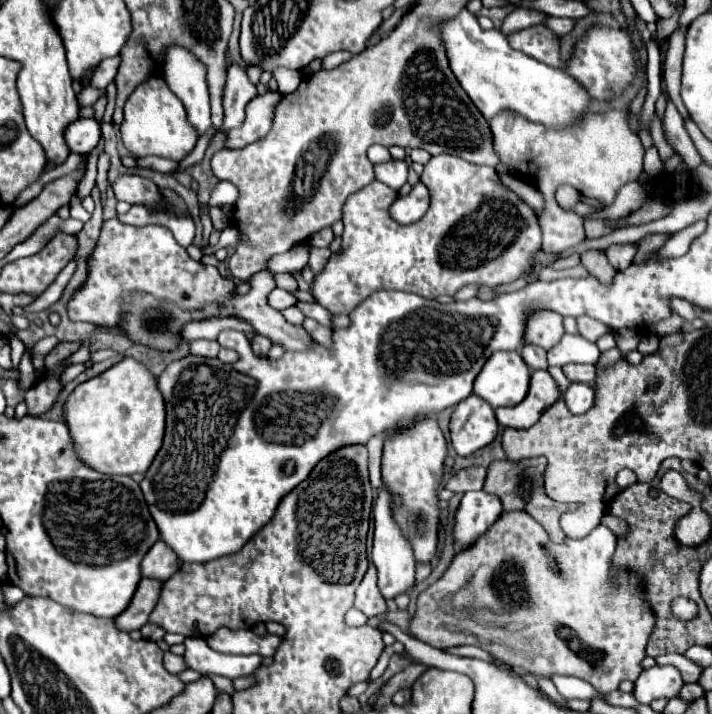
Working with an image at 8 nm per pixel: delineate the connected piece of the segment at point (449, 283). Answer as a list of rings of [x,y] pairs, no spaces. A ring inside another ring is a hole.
[[[440,154],[434,156],[422,172],[422,182],[430,192],[428,212],[414,224],[400,226],[388,216],[388,208],[396,194],[386,184],[374,180],[366,188],[354,192],[344,208],[344,234],[342,248],[330,256],[324,270],[316,274],[310,292],[316,302],[330,310],[334,316],[350,314],[362,300],[378,290],[400,290],[412,292],[422,298],[438,298],[442,294],[454,296],[466,284],[478,284],[478,298],[490,300],[494,296],[492,288],[498,284],[514,282],[532,264],[534,254],[542,246],[542,232],[534,210],[522,202],[512,190],[508,190],[490,166],[476,166],[458,156]]]

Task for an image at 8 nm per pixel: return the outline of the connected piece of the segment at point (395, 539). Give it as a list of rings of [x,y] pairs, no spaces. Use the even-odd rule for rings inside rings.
[[[380,488],[378,500],[374,504],[374,546],[372,546],[372,562],[378,570],[378,588],[384,598],[394,598],[400,592],[406,592],[414,586],[414,550],[410,548],[410,542],[406,536],[402,536],[402,530],[398,528],[398,522],[394,520],[392,512],[392,494],[386,488]]]

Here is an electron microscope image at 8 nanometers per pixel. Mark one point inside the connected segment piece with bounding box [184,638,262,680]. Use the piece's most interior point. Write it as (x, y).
(198, 656)

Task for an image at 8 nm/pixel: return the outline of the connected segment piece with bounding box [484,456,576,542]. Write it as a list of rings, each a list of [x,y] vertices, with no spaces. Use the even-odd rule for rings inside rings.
[[[544,456],[528,458],[528,460],[520,460],[520,462],[508,462],[508,460],[492,462],[490,468],[488,468],[488,478],[484,482],[484,492],[498,496],[500,502],[502,502],[504,512],[512,512],[512,510],[528,512],[532,518],[536,518],[546,528],[550,540],[562,542],[566,536],[560,528],[556,528],[556,514],[560,518],[564,512],[574,510],[576,506],[560,504],[560,502],[546,496],[546,492],[544,492],[544,468],[546,468],[546,458]]]

